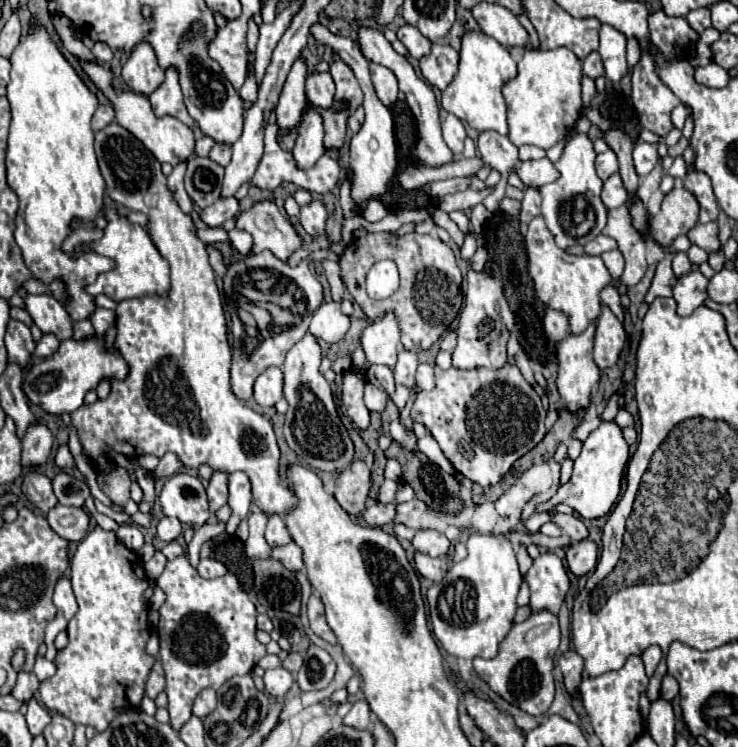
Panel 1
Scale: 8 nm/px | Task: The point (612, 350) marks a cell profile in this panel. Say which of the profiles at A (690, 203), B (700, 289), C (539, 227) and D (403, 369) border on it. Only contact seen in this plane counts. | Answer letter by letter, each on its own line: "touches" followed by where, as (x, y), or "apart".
A: apart
B: apart
C: touches (599, 313)
D: apart

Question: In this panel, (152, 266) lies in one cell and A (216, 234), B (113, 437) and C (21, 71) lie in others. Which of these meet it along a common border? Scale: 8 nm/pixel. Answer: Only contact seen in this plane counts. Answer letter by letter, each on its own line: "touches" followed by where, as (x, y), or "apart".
A: apart
B: touches (169, 271)
C: touches (99, 273)

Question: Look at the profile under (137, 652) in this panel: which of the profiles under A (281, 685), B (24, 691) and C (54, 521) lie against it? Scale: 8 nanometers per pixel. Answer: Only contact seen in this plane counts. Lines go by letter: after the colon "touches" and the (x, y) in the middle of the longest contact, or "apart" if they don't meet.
A: apart
B: touches (37, 689)
C: touches (81, 539)

